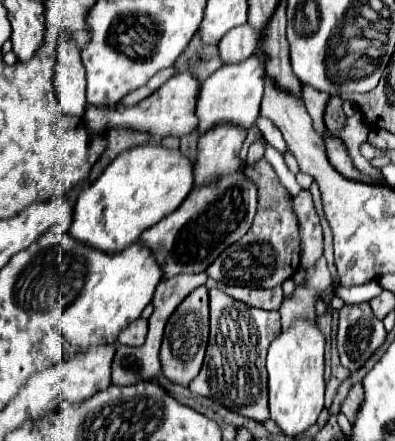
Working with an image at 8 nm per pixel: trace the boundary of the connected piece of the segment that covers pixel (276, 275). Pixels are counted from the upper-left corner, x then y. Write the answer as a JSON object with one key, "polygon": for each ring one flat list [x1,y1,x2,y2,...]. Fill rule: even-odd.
{"polygon":[[259,160,253,166,243,166,241,174,257,186,259,204,253,226,249,232,229,248,225,248,215,262,205,270,211,278,225,282,225,284,239,284,239,286,253,286,253,288,273,288,283,284,283,280,291,278,299,268,299,232,295,216,291,214,287,202,287,190,279,182,273,166,267,160]]}

